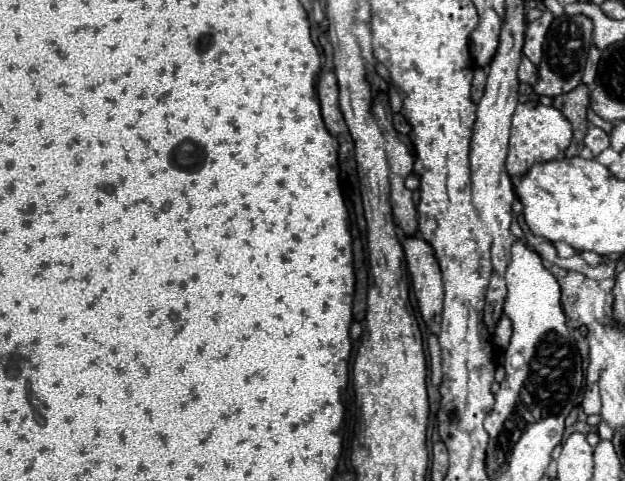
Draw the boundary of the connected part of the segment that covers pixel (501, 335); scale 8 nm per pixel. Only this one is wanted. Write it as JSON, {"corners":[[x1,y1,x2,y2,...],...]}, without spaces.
{"corners":[[504,316,500,318,498,322,498,328,496,328,496,334,494,334,494,344,498,348,506,348,508,346,508,340,510,340,510,334,512,334,512,328,510,328,510,320]]}

